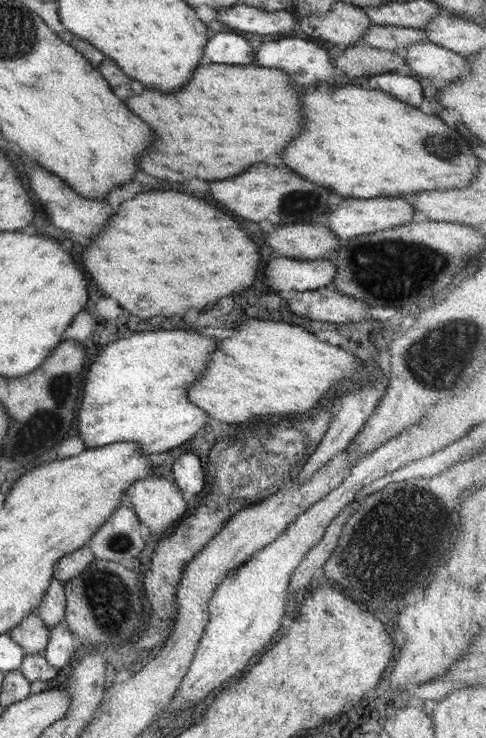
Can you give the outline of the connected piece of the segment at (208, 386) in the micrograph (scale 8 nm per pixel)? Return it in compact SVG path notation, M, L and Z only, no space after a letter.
M248 318L234 326L232 336L220 338L216 342L216 350L210 356L210 362L206 364L206 370L198 382L188 385L188 398L198 408L202 408L208 416L218 422L246 422L258 414L295 414L314 408L327 394L332 386L338 387L342 380L353 378L358 380L362 376L362 360L352 356L350 352L344 352L338 348L336 342L320 342L314 334L308 330L286 324L286 322L274 322L274 320L258 320Z

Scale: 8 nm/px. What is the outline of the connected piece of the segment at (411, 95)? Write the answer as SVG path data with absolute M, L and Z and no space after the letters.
M398 73L372 75L368 78L368 86L370 89L388 92L390 96L412 106L420 106L424 100L424 88L411 75Z

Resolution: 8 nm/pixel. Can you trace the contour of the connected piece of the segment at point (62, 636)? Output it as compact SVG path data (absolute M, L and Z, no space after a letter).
M62 621L49 630L49 642L42 655L51 666L60 670L70 664L76 651L76 639L66 622Z

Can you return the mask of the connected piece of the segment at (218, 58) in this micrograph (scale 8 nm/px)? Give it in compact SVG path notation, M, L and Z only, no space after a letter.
M218 32L204 46L204 56L214 64L238 64L250 66L256 64L256 54L250 42L236 32Z

